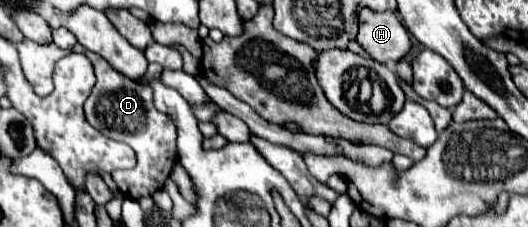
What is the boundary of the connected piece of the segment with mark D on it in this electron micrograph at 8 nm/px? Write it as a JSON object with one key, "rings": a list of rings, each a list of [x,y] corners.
{"rings":[[[76,43],[70,51],[84,53],[92,63],[96,63],[96,85],[84,105],[88,123],[96,127],[100,133],[104,133],[106,137],[128,143],[138,157],[138,163],[134,169],[112,173],[114,183],[126,197],[132,197],[132,199],[154,195],[154,191],[164,187],[164,181],[168,179],[172,165],[178,159],[176,157],[176,139],[178,139],[176,123],[166,113],[160,113],[154,107],[154,99],[152,99],[154,91],[150,85],[142,85],[142,83],[136,83],[134,79],[124,77],[106,59],[84,49],[80,43]]]}

